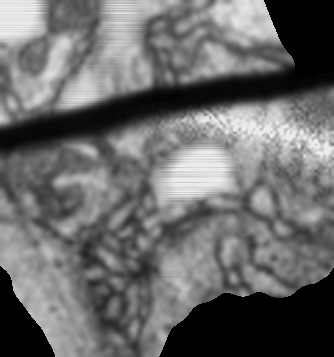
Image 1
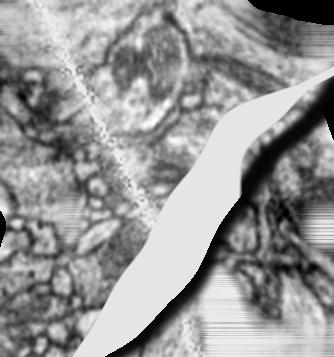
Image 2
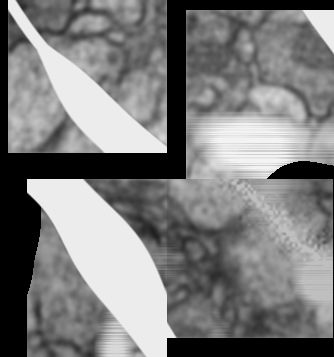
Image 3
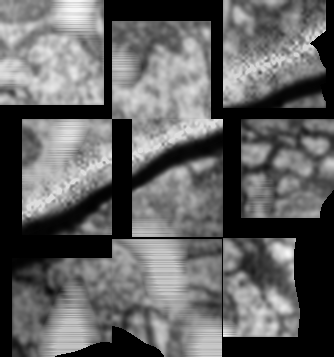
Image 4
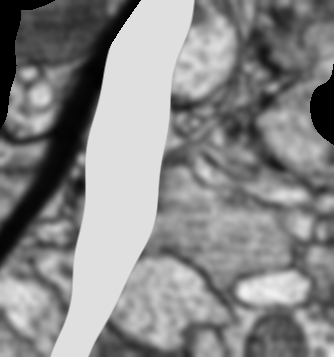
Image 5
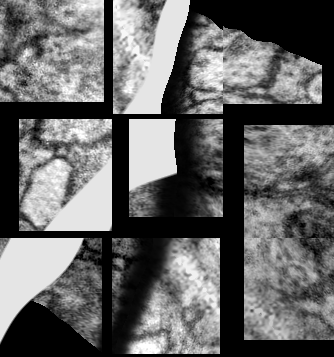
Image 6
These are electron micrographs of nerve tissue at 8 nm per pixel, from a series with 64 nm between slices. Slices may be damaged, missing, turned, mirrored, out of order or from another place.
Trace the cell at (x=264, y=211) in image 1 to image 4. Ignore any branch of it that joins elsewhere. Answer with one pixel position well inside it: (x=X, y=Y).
(x=252, y=183)

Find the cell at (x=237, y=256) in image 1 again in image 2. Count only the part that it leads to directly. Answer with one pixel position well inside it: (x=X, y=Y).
(x=43, y=239)

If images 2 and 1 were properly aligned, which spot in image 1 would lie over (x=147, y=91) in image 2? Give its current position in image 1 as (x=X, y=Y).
(x=62, y=171)

